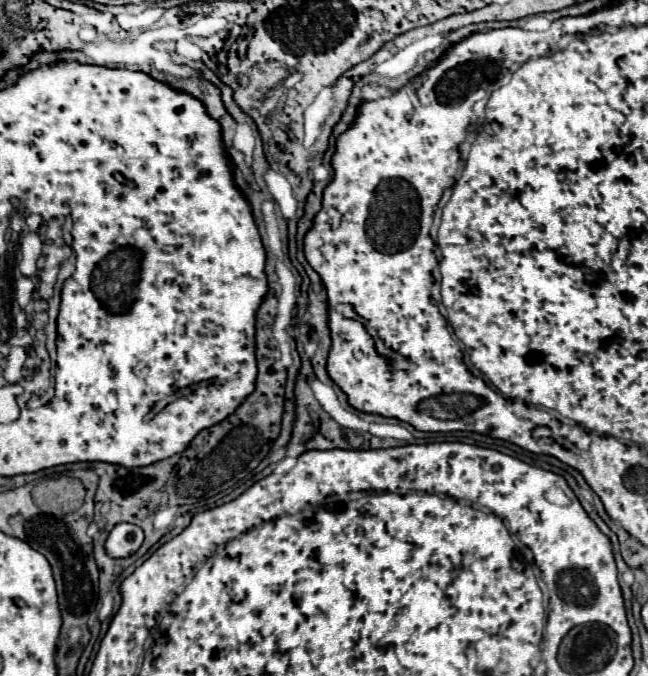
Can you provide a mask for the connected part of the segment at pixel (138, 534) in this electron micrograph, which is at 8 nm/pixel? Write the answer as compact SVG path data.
M121 522L109 532L105 548L107 554L113 558L127 558L135 554L141 544L143 544L143 530L135 524Z

